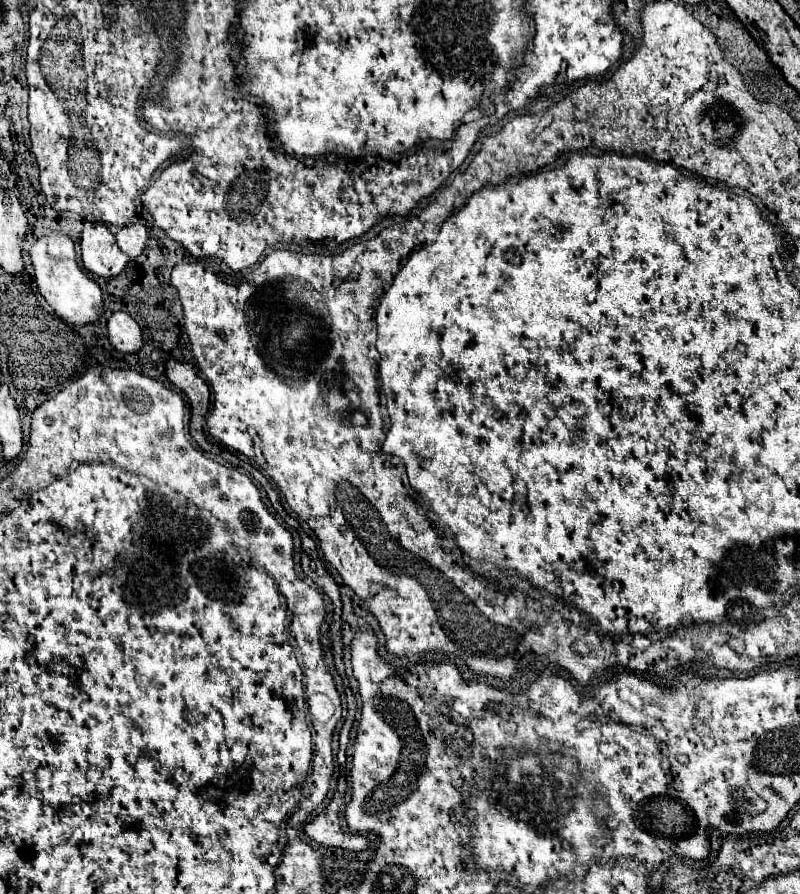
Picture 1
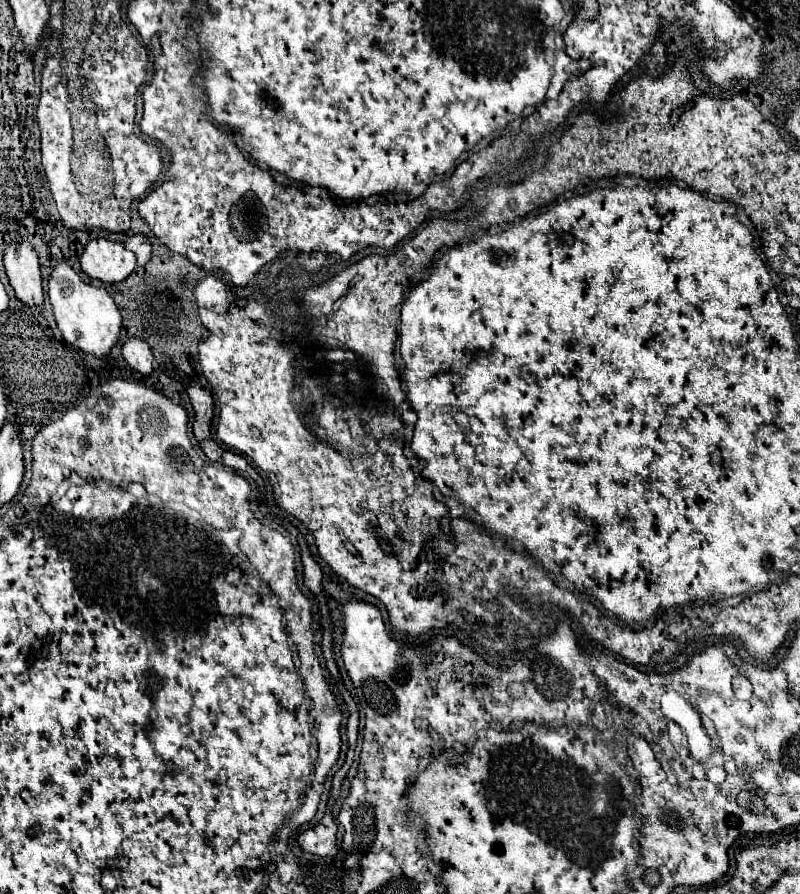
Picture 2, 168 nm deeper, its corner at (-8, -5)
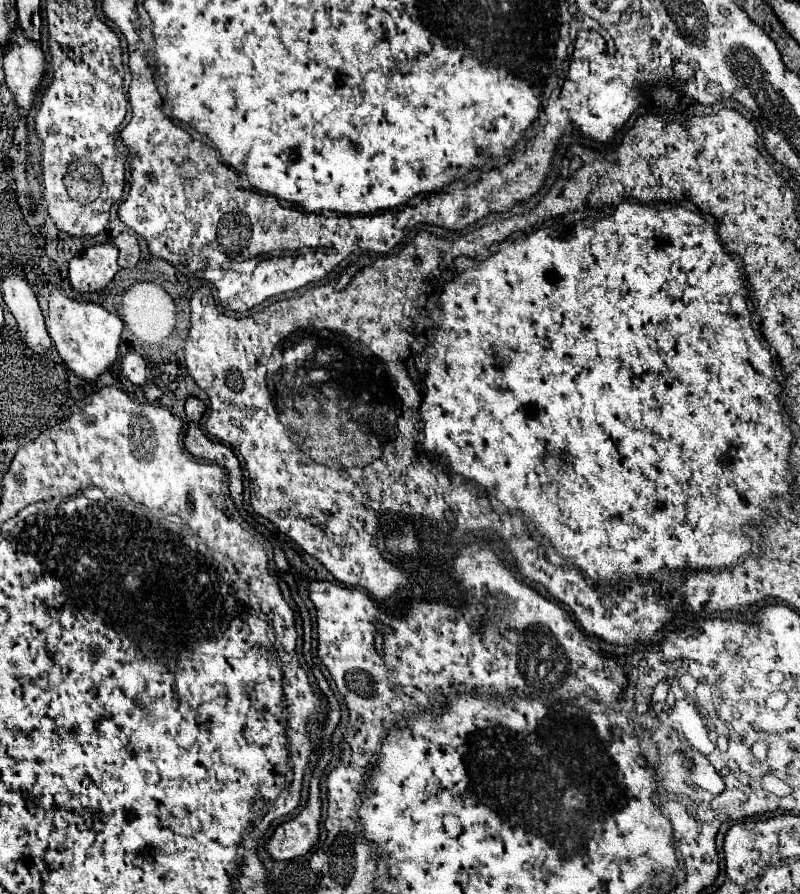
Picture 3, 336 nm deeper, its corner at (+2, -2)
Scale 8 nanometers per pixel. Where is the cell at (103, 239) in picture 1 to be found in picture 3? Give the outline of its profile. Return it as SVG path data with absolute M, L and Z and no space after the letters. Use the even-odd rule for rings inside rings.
M95 244L69 262L69 282L77 292L95 292L105 288L117 272L117 248L113 244Z

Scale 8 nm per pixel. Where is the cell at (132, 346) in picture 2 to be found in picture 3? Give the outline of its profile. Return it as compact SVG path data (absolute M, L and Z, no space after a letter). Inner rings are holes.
M127 352L123 358L121 358L121 368L123 368L123 374L135 384L135 386L143 386L145 384L145 360L139 352Z

